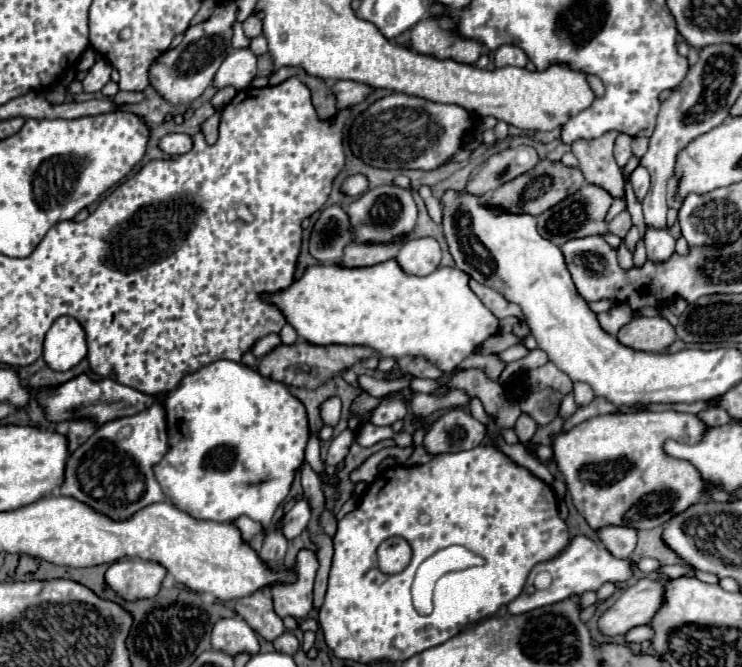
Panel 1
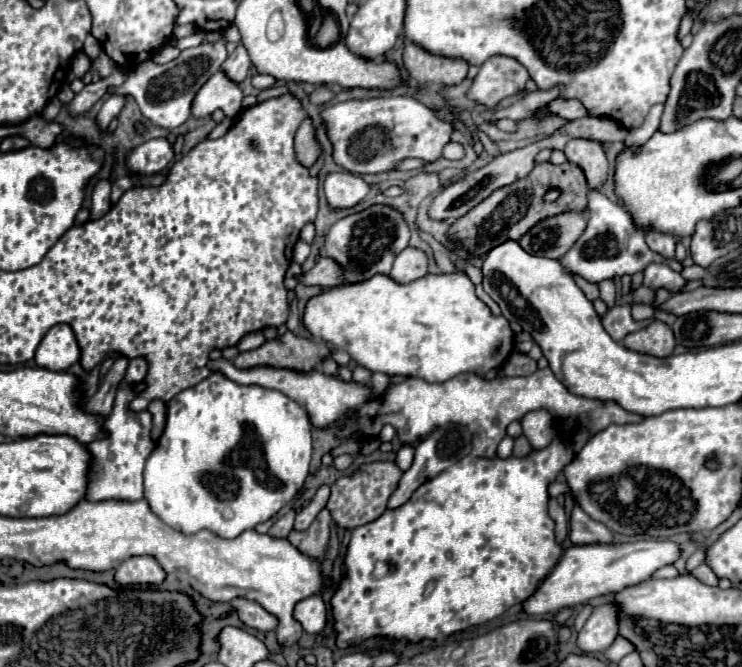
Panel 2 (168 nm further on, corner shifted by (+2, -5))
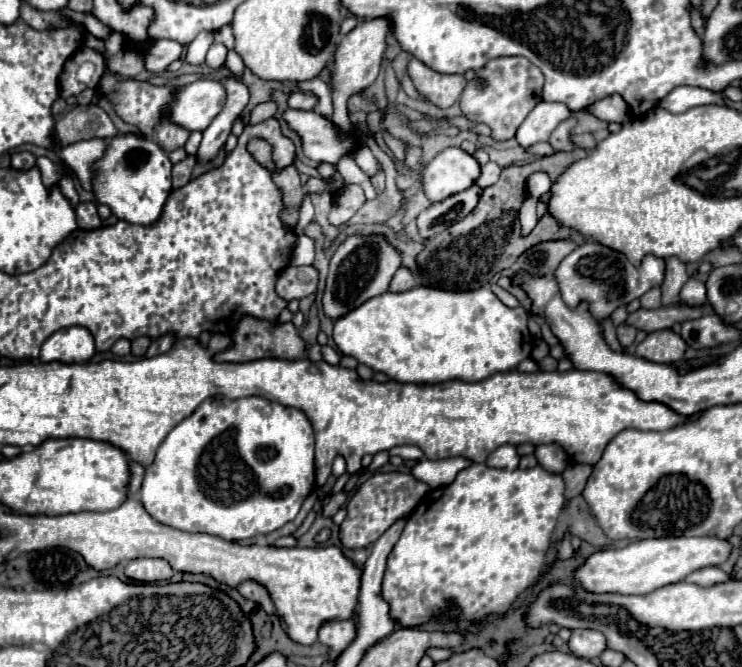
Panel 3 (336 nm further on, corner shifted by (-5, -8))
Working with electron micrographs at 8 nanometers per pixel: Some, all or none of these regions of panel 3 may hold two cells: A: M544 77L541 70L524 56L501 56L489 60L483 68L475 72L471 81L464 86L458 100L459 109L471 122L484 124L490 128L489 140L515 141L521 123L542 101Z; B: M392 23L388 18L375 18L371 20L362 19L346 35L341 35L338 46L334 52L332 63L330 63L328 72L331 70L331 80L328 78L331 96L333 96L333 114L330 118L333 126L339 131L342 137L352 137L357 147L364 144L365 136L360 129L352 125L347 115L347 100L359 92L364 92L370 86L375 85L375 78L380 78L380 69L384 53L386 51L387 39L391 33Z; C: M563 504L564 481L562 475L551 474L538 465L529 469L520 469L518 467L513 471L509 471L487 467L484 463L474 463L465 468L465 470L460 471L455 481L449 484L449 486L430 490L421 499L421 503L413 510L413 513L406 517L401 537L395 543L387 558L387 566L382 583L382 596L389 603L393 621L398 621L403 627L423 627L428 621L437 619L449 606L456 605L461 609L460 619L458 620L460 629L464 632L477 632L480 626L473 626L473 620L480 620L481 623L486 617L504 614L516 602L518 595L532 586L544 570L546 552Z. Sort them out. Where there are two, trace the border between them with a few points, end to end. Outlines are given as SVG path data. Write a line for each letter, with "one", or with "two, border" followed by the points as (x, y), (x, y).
A: one
B: one
C: one

